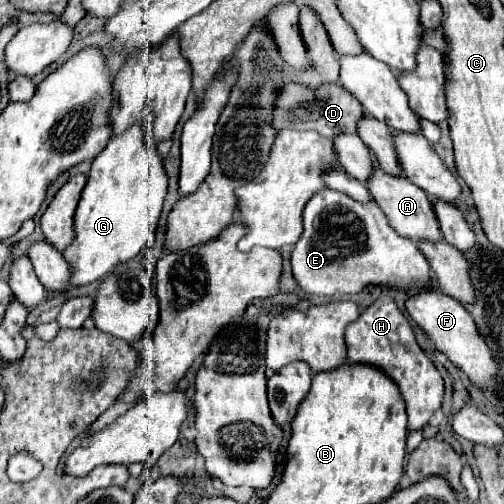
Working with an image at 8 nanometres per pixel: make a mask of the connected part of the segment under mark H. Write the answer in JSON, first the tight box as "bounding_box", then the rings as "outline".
{"bounding_box":[345,296,445,428],"outline":[[[391,296],[377,298],[353,324],[347,326],[345,342],[349,362],[375,364],[397,382],[407,404],[409,428],[423,428],[433,416],[433,412],[441,406],[445,384],[431,358],[417,344],[415,330],[403,316],[403,312],[397,308],[395,300]]]}

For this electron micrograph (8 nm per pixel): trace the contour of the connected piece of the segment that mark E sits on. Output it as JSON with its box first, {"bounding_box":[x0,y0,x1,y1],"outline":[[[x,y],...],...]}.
{"bounding_box":[291,188,433,296],"outline":[[[329,188],[315,194],[303,210],[303,234],[291,252],[291,266],[309,296],[355,294],[367,284],[385,284],[403,292],[433,290],[431,266],[417,242],[399,236],[375,202],[359,204]]]}

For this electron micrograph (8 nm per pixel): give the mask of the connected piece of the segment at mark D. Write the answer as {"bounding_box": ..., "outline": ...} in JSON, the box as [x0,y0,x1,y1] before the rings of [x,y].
{"bounding_box":[271,82,363,138],"outline":[[[287,82],[279,92],[275,118],[271,124],[277,130],[281,130],[281,128],[317,130],[319,134],[323,134],[327,138],[335,138],[337,134],[357,132],[357,118],[361,118],[361,114],[363,114],[361,104],[339,84],[333,84],[331,88],[321,86],[321,90],[309,90],[309,86]]]}

